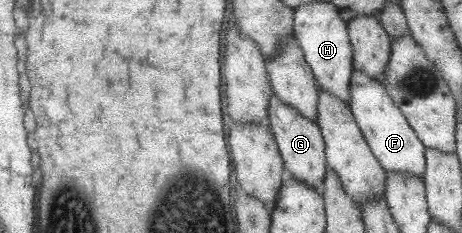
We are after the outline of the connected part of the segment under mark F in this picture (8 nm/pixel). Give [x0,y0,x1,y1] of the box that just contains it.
[348,70,426,178]

